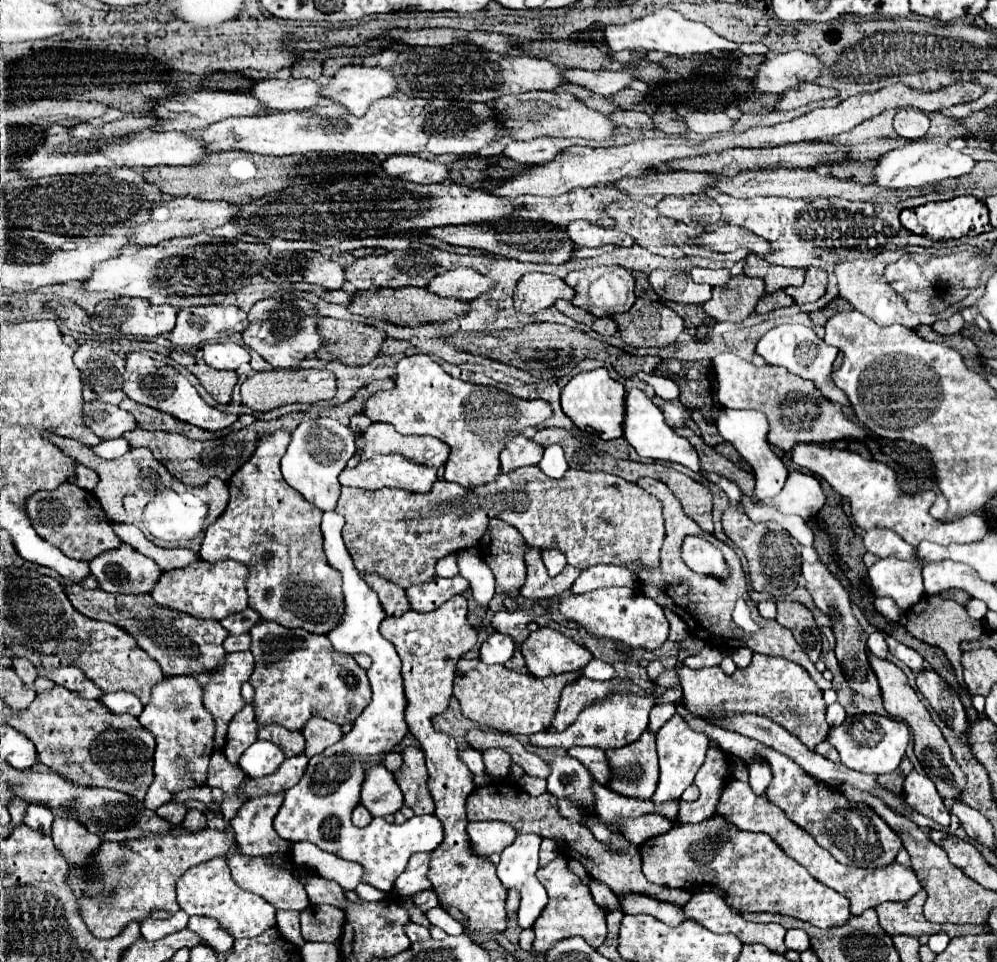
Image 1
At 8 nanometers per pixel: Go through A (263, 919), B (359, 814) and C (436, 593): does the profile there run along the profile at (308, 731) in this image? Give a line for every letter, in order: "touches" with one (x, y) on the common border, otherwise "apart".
A: apart
B: apart
C: apart

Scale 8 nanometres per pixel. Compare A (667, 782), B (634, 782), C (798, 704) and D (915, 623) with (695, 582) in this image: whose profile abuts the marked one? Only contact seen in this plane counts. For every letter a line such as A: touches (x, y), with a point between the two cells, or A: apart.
A: apart
B: apart
C: touches (793, 662)
D: apart

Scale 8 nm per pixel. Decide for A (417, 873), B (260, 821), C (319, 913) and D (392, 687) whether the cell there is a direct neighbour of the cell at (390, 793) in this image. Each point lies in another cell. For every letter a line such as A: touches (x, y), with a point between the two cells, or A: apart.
A: apart
B: apart
C: apart
D: touches (364, 773)

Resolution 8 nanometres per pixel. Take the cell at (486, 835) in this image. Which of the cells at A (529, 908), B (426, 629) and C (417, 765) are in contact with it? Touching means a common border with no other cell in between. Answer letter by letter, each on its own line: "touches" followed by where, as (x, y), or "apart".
A: touches (509, 845)
B: touches (468, 845)
C: apart

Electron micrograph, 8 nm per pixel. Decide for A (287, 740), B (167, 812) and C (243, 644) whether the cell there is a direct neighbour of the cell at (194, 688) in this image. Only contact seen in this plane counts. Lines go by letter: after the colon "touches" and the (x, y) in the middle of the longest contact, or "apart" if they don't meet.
A: apart
B: touches (163, 804)
C: apart

